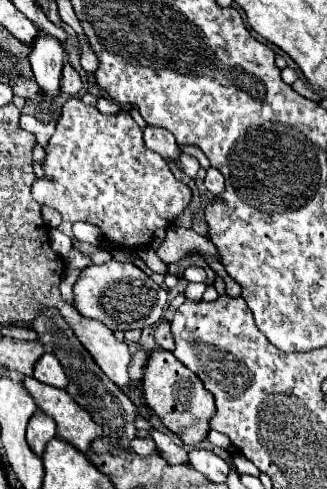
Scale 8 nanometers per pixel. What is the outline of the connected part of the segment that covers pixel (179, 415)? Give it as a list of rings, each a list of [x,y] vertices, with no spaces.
[[[162,348],[152,352],[152,356],[148,358],[148,364],[144,368],[142,394],[144,394],[146,406],[186,446],[196,446],[208,436],[210,420],[212,420],[212,414],[216,412],[214,396],[204,388],[202,380],[192,370],[188,370],[178,358],[174,358],[172,352],[166,352]]]

